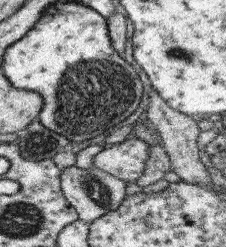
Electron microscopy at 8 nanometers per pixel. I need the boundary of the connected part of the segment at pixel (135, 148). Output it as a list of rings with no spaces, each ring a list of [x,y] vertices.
[[[135,136],[107,147],[94,155],[92,166],[124,180],[137,180],[144,171],[147,143]]]

